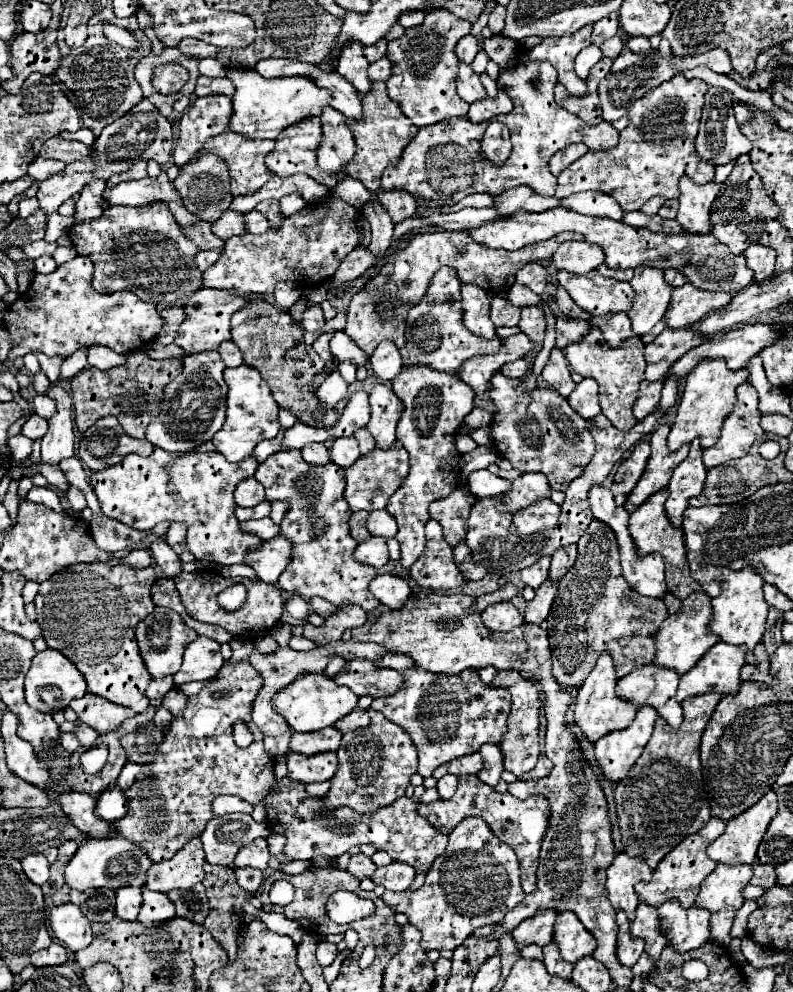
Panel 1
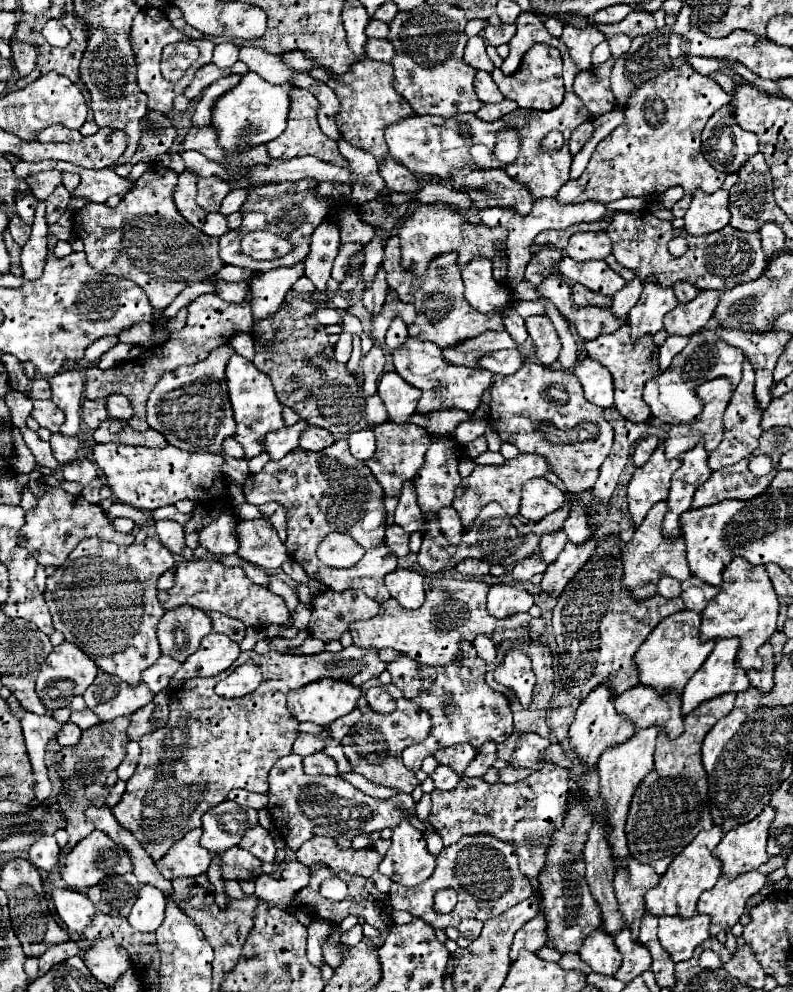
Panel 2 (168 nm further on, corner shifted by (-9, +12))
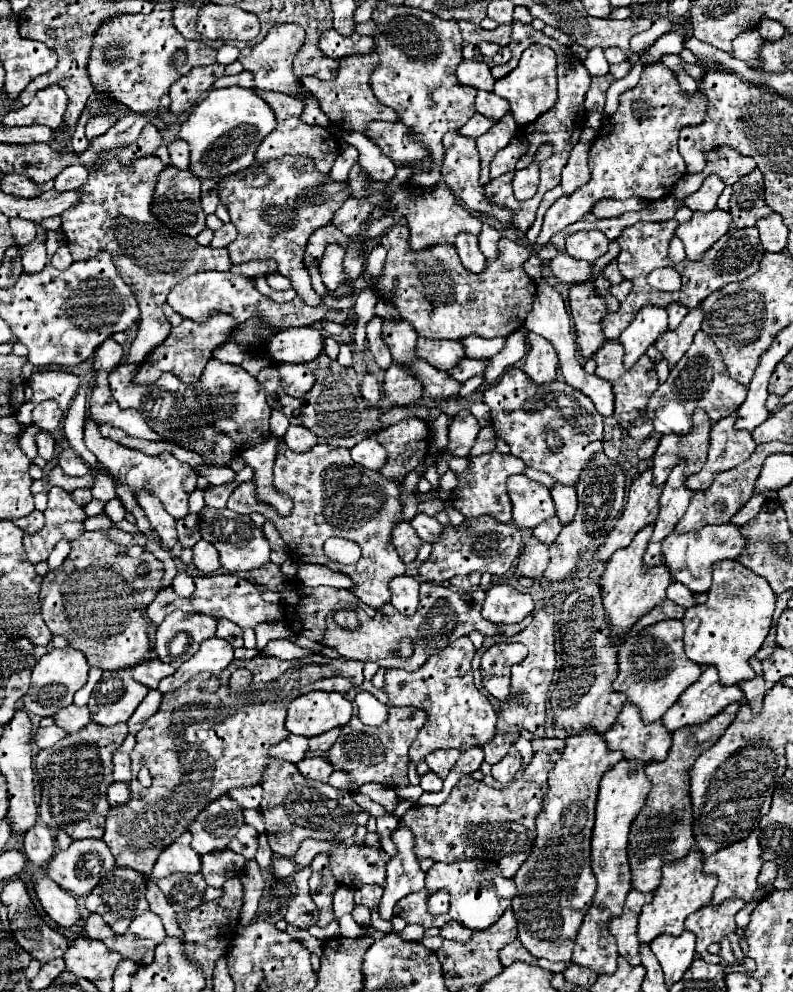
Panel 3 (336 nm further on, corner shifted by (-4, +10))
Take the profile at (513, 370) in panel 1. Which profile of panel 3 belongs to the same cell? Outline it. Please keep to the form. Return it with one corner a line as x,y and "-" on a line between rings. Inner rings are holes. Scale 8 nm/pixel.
464,358
458,366
454,366
450,370
450,376
456,378
458,382
466,382
472,376
484,374
484,370
488,368
488,364
490,364
488,358

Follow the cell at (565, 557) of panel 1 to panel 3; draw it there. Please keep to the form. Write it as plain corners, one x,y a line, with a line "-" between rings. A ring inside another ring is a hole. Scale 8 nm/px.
556,482
550,492
554,498
556,516
564,526
568,526
576,514
576,490
572,486
562,486

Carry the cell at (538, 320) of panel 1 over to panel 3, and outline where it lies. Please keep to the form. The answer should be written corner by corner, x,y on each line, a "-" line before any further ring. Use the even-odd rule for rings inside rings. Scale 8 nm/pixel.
528,332
528,342
530,342
530,350
526,354
524,372
536,384
546,384
546,382
556,380
558,354
556,354
552,342
534,332

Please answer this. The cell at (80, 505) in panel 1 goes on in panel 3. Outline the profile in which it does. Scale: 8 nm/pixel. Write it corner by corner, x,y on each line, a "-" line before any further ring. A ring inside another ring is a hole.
64,450
58,456
58,466
68,476
86,476
88,474
88,464
74,450

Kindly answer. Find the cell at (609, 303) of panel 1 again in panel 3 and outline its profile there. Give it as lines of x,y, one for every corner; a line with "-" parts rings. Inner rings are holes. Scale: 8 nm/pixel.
558,254
550,260
550,270
558,282
582,284
592,278
592,264
584,260
574,260
568,254

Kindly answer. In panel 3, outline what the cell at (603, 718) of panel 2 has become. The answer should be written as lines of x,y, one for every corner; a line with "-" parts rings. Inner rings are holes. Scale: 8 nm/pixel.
584,728
566,738
564,754
550,770
550,790
544,798
542,812
536,818
538,838
534,850
512,878
518,886
518,894
512,902
518,922
518,938
536,958
552,962
570,962
572,958
578,928
596,894
596,878
590,866
590,844
598,784
608,766
614,766
620,760
620,750
610,750
604,734

